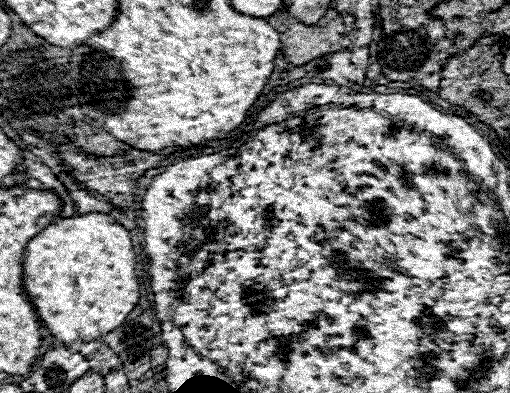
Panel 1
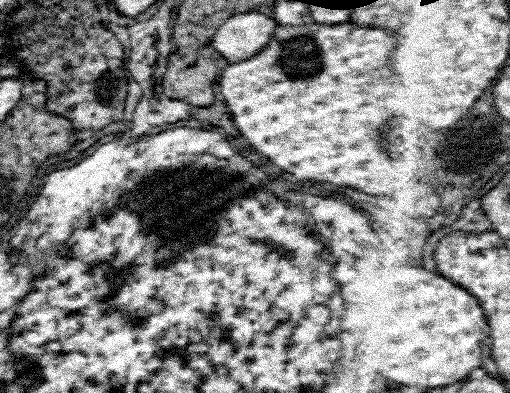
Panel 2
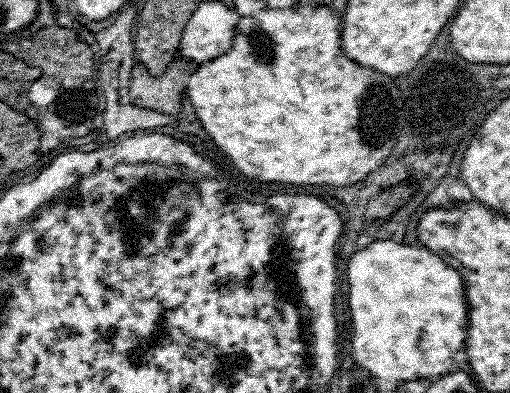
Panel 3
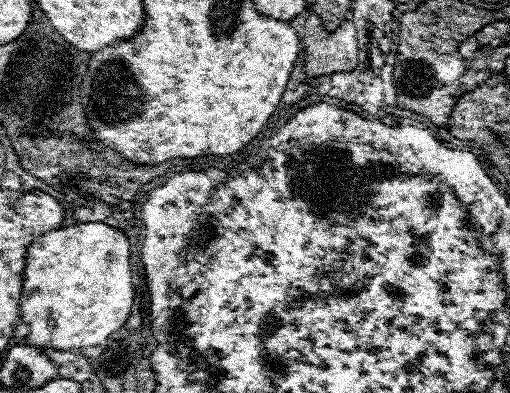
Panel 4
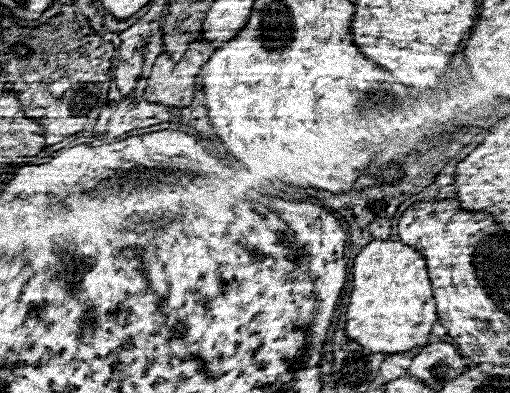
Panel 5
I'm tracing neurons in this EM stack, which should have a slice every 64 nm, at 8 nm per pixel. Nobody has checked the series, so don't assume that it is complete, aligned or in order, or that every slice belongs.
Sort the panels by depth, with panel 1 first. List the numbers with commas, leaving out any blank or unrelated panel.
1, 3, 4, 5, 2

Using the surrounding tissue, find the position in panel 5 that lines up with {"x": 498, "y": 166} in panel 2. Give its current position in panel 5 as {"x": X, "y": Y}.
{"x": 471, "y": 128}

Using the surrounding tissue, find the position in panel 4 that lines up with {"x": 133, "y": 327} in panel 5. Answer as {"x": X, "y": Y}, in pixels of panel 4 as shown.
{"x": 349, "y": 293}

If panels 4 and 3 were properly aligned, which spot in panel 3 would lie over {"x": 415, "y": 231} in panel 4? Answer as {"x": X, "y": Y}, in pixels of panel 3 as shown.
{"x": 69, "y": 271}

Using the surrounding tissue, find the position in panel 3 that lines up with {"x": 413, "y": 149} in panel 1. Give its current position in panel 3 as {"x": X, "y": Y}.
{"x": 54, "y": 221}

